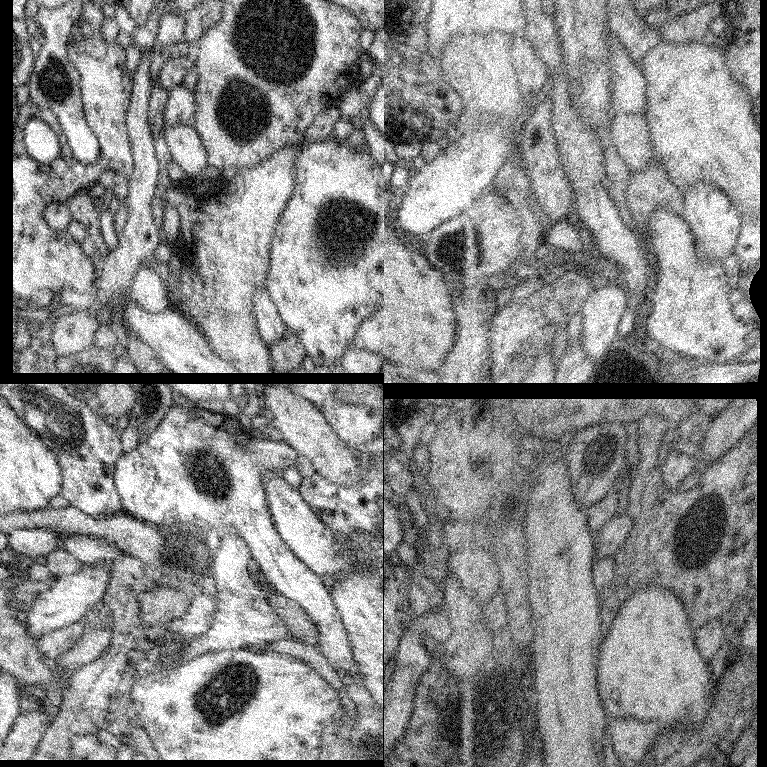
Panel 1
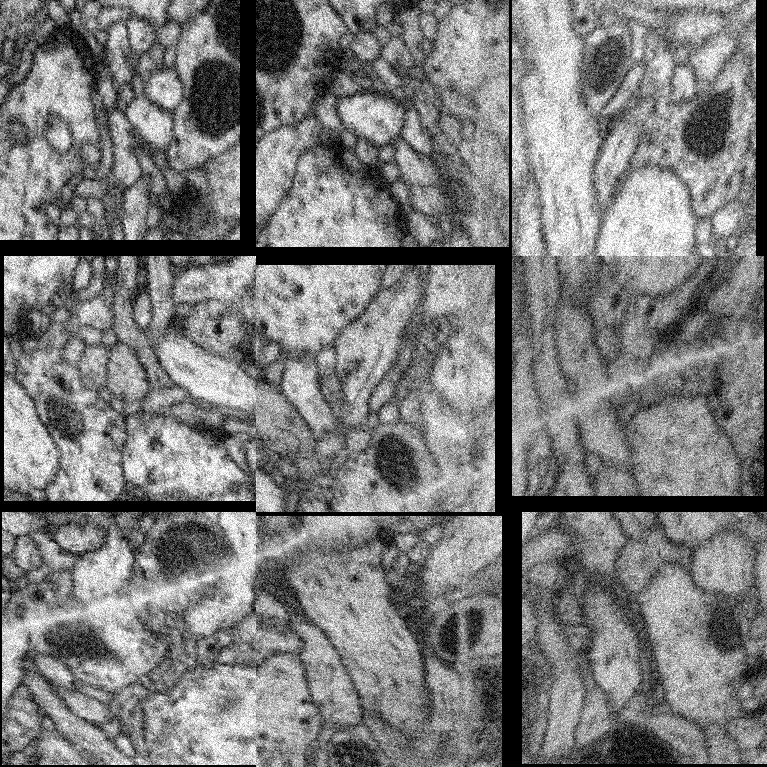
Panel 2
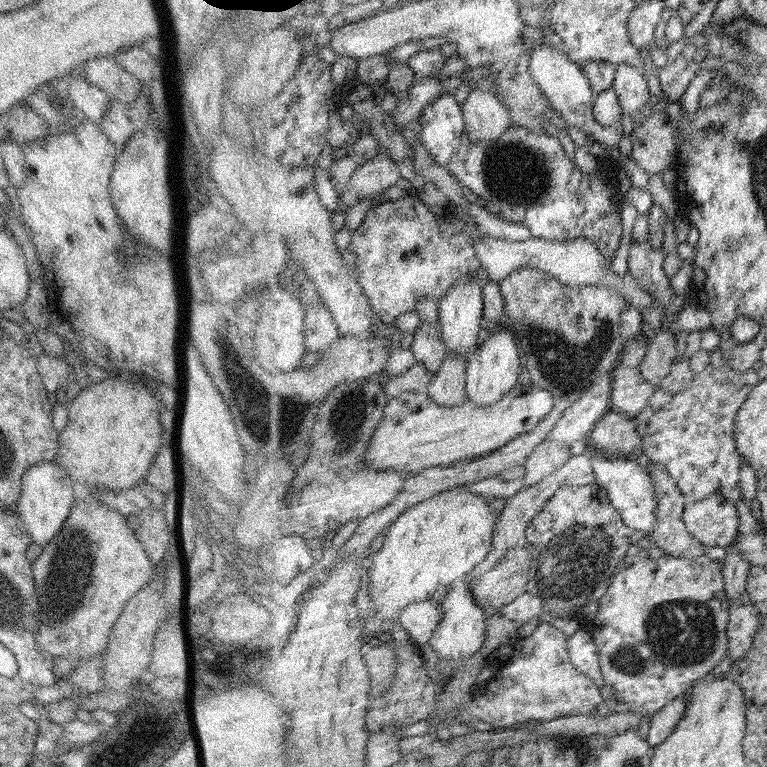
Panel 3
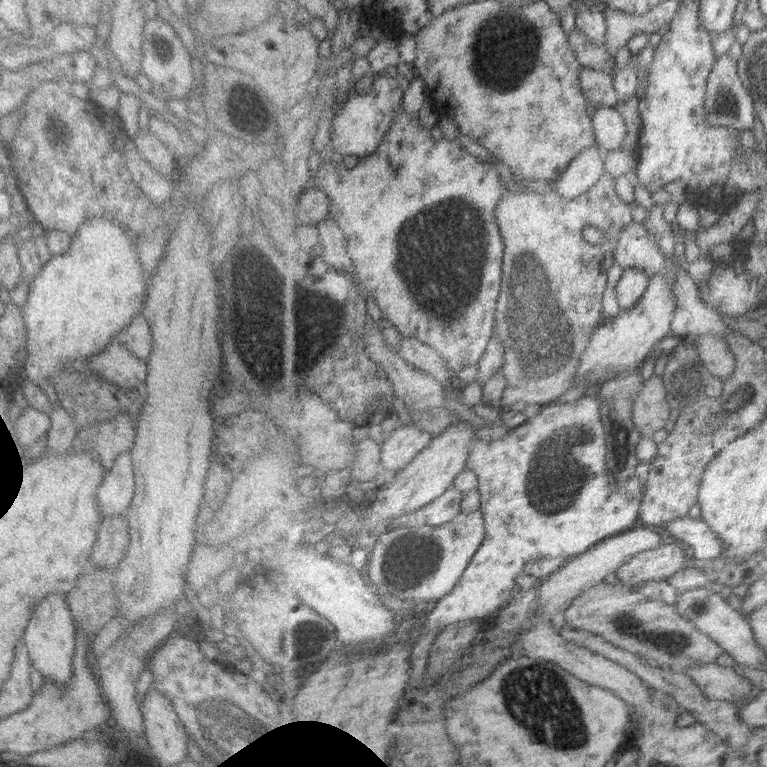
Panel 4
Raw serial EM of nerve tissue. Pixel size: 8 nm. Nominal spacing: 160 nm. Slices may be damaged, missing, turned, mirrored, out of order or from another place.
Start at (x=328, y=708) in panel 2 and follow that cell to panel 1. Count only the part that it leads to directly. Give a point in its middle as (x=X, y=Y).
(x=199, y=470)

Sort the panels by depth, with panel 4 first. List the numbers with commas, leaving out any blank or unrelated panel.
4, 1, 2, 3

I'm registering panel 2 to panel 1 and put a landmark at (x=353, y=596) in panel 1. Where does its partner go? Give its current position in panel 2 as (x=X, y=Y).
(x=338, y=609)

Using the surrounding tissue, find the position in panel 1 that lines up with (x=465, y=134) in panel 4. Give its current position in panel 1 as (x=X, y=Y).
(x=314, y=123)

